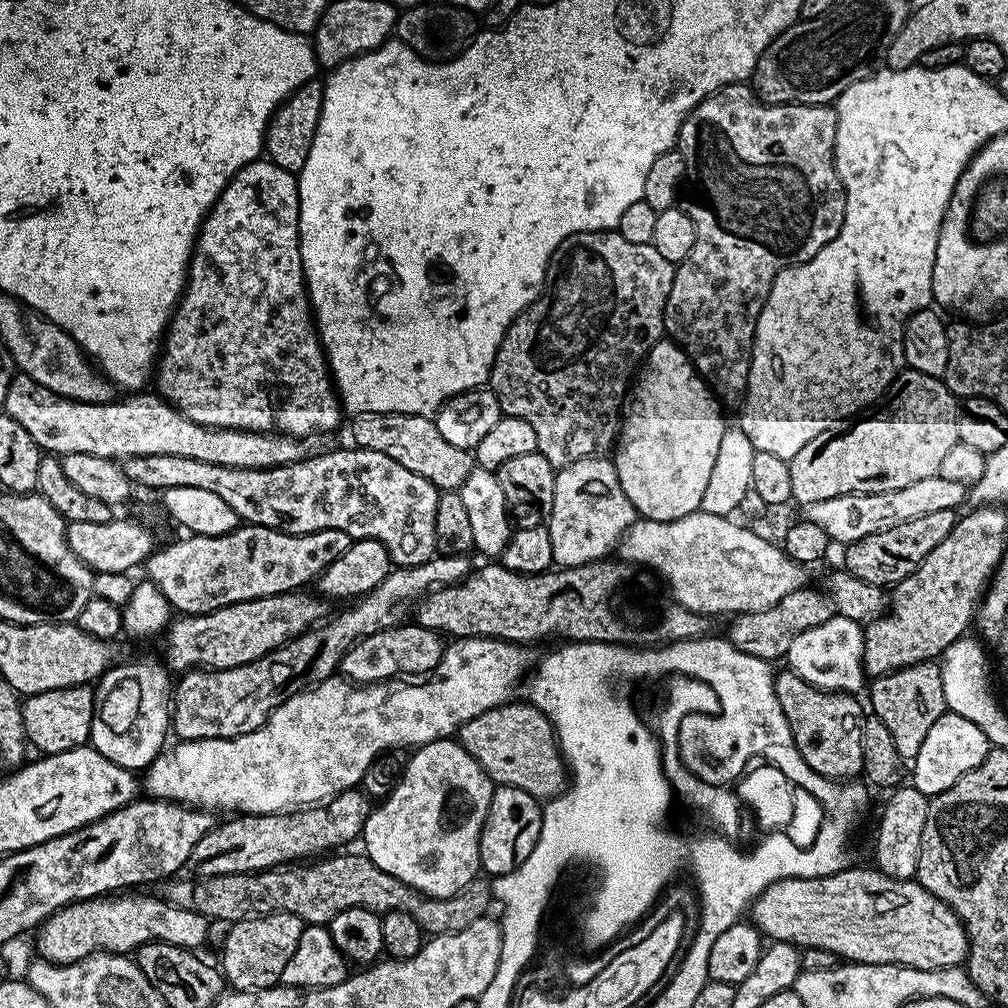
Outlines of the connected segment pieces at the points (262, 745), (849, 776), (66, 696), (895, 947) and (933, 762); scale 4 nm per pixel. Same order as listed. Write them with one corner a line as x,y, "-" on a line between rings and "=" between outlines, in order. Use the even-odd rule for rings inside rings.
461,636
445,643
444,653
438,662
438,666
427,673
423,678
413,682
408,678
396,678
391,682
381,682
378,684
358,684
355,685
347,678
341,678
334,675
328,680
322,680
311,688
305,688
304,691
291,696
282,706
275,708
270,714
270,718
258,730
250,734
235,736
229,740
181,740
165,747
160,755
153,758
142,776
142,788
144,788
149,797
154,800
170,800
173,804
186,804
189,808
202,808
205,810
217,810
216,808
225,808
228,814
255,814
265,816
271,812
286,812
289,810
300,810
305,806
315,806
321,802
327,802
334,796
339,796
341,792
355,789
361,783
370,766
379,756
384,755
389,750
404,750
407,744
419,746
429,744
435,740
452,738
460,731
460,727
470,718
478,718
478,714
486,714
486,710
500,708
504,704
511,704
517,699
516,687
520,684
520,679
524,675
529,675
533,667
531,647
523,644
514,644
511,640
495,640
493,636
=
791,670
783,671
775,673
774,694
778,698
778,706
782,706
782,714
786,714
798,754
802,754
804,761
827,780
848,782
859,777
864,770
862,726
866,715
865,705
863,708
855,695
821,692
=
89,685
50,690
27,697
21,703
22,722
27,743
37,748
37,753
53,756
71,748
82,748
89,743
92,734
92,715
96,705
96,693
=
849,866
829,876
793,874
784,880
772,880
752,901
750,920
769,941
781,940
801,949
830,950
844,962
936,969
960,966
968,959
968,936
954,910
934,898
915,879
895,880
875,866
=
945,711
934,726
926,733
926,739
922,742
922,750
918,750
914,761
916,773
910,776
911,787
917,788
918,791
929,798
942,794
962,778
974,766
978,766
987,758
990,751
990,745
986,734
970,722
970,718
962,718
962,714
954,714

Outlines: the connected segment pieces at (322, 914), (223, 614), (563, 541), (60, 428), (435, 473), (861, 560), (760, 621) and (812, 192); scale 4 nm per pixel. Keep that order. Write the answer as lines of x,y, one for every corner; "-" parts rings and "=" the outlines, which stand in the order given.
332,854
305,866
269,868
267,872
239,872
191,878
192,880
176,878
163,885
165,888
162,896
164,900
182,910
196,911
213,921
228,920
227,922
247,920
250,914
271,916
273,912
285,912
294,914
303,920
305,925
326,926
334,917
342,914
342,910
351,908
365,908
377,914
405,912
420,923
425,933
432,936
464,930
472,922
487,917
490,912
488,907
494,904
489,881
484,878
472,880
450,898
427,897
423,892
416,892
398,878
386,874
386,870
378,870
378,866
374,866
374,862
368,859
367,855
340,855
344,854
=
304,590
280,592
277,596
238,602
201,616
181,615
173,619
166,629
168,649
163,659
176,674
189,670
233,668
254,662
295,640
308,629
315,628
329,615
327,599
316,594
307,596
306,593
=
597,454
588,456
565,468
559,469
554,482
554,506
552,513
546,518
550,530
550,546
554,546
553,565
562,568
578,568
582,564
590,564
597,560
603,560
609,555
608,552
619,545
628,527
635,524
638,519
636,507
626,498
622,486
618,482
616,465
611,459
=
23,374
13,375
10,386
6,390
6,398
2,402
3,415
14,418
14,422
18,422
30,434
30,438
34,438
34,442
38,442
41,450
48,454
94,454
98,458
106,458
107,460
115,460
123,462
130,456
145,456
146,454
178,454
182,458
198,458
198,462
214,462
218,466
230,466
231,468
277,468
283,464
293,464
299,460
305,459
306,451
299,439
291,436
282,436
279,434
269,434
267,432
236,432
233,428
207,428
198,422
190,422
190,418
186,418
181,414
173,404
169,404
163,396
153,394
153,396
140,396
144,394
132,394
129,400
116,398
110,404
83,404
81,401
68,400
66,397
59,396
52,390
48,390
45,386
39,385
34,378
30,378
=
357,412
351,419
351,443
355,447
378,450
378,454
394,458
394,462
426,478
435,488
458,490
473,470
473,453
466,448
450,446
450,442
442,438
432,416
411,416
401,412
=
957,509
934,510
934,514
922,514
922,518
910,518
898,526
890,526
890,530
882,530
878,534
866,534
866,538
858,538
858,542
847,545
843,549
843,567
854,578
862,578
862,582
870,582
881,586
895,586
900,584
934,550
939,546
942,538
946,538
954,530
958,519
=
805,586
786,594
782,602
774,602
774,606
766,606
766,610
742,612
731,617
726,639
742,654
750,654
754,658
762,658
769,662
783,661
788,655
790,646
798,634
811,630
813,626
822,626
822,622
830,622
834,614
831,600
823,591
818,592
813,586
=
747,83
728,84
705,98
700,105
688,114
680,127
678,150
686,162
686,211
690,222
694,222
696,237
694,250
680,264
675,265
674,282
670,286
670,298
666,298
664,311
664,331
667,339
678,345
691,360
696,373
712,390
713,396
721,405
739,405
748,390
748,375
752,365
752,343
756,333
756,323
762,314
762,306
772,289
774,278
782,270
793,268
796,264
805,264
826,246
842,230
846,214
844,187
838,178
836,169
836,110
827,104
765,104

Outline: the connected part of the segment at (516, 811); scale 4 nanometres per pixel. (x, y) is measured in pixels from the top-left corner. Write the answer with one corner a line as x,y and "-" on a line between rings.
505,784
493,787
490,798
490,810
486,814
486,822
480,835
480,867
489,877
495,878
510,874
534,850
538,842
538,834
542,830
544,810
541,801
526,790
518,790
518,786

